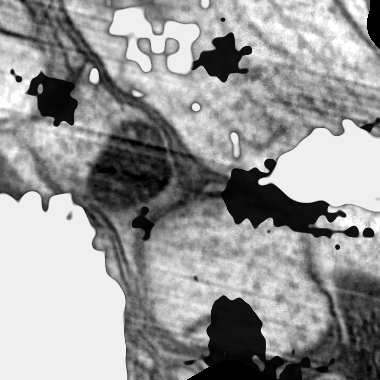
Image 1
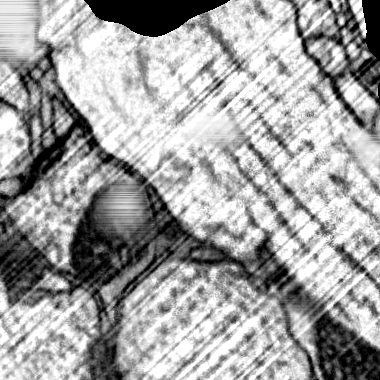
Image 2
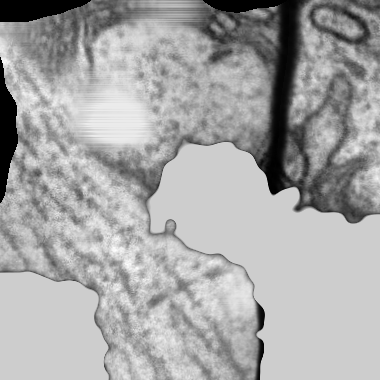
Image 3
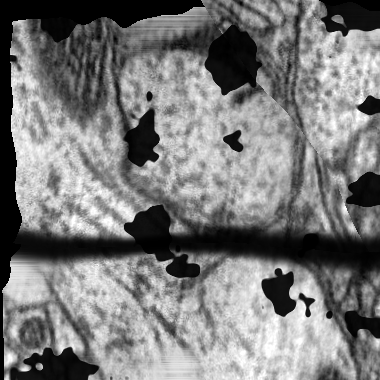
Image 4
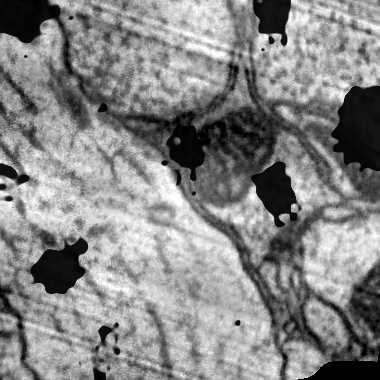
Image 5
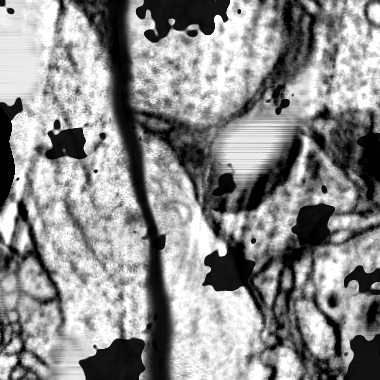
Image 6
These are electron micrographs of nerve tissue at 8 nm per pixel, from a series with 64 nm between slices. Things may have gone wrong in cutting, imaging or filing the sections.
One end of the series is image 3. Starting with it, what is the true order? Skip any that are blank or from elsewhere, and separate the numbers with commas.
3, 4, 1, 5, 2, 6

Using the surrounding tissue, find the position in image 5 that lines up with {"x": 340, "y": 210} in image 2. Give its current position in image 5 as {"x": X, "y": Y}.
{"x": 2, "y": 153}

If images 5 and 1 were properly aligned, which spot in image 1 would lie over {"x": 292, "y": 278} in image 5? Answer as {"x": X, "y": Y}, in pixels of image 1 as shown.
{"x": 51, "y": 54}

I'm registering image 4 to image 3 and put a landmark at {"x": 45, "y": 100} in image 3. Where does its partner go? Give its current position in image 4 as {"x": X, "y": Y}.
{"x": 70, "y": 136}

